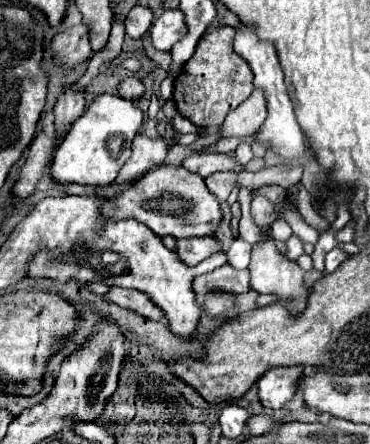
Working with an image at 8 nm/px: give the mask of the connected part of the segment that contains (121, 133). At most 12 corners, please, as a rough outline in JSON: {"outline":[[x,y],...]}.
{"outline":[[99,94],[53,160],[59,182],[111,184],[145,114]]}

